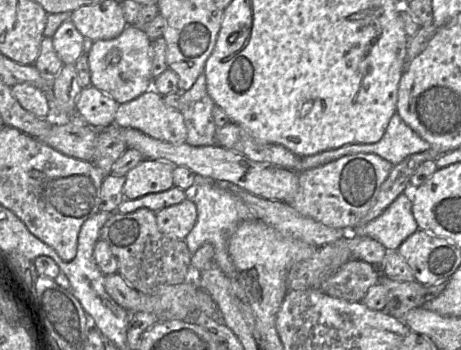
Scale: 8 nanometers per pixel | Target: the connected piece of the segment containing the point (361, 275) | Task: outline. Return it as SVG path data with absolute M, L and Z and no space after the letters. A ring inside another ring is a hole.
M351 260L341 265L334 275L326 279L320 289L334 298L360 302L369 287L378 283L379 278L377 267L362 260Z

